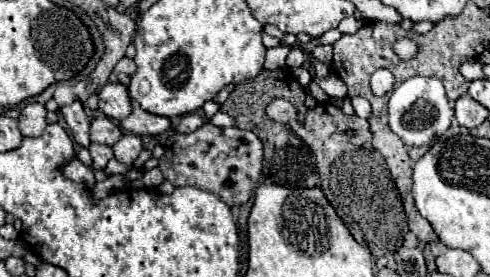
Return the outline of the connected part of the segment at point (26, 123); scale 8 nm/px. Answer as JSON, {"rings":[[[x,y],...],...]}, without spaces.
{"rings":[[[31,102],[27,104],[23,110],[21,110],[21,116],[19,116],[19,130],[23,136],[41,136],[47,122],[45,122],[45,106],[43,104],[37,104],[37,102]]]}

